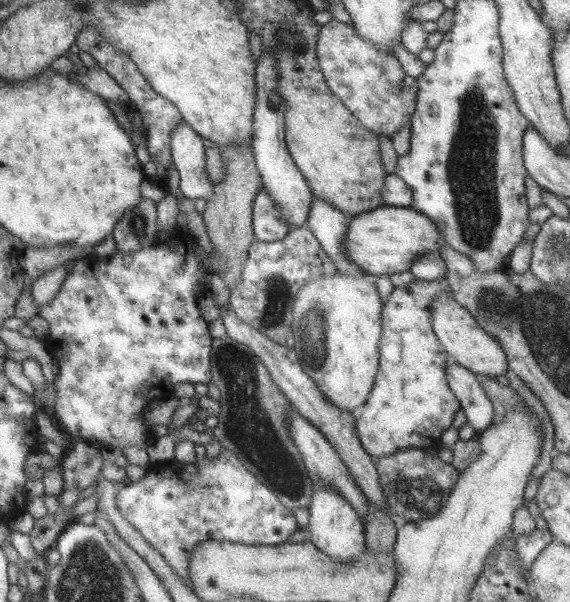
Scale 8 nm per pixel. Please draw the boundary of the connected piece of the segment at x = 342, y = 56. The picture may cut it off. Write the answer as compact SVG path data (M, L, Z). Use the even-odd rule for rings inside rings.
M332 19L325 23L317 38L317 57L319 67L330 87L330 90L342 100L349 111L365 126L365 128L380 136L394 137L402 127L411 122L417 107L417 78L408 75L402 65L389 50L378 50L374 45L358 36L350 23Z

